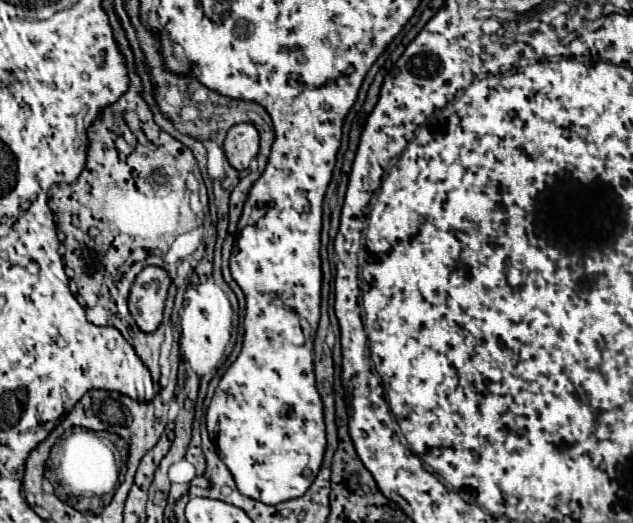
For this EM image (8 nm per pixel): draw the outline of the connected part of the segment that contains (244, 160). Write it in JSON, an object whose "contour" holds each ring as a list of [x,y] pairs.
{"contour":[[[253,123],[233,125],[227,133],[223,149],[231,167],[235,167],[237,171],[245,171],[251,159],[259,153],[259,133],[255,125]]]}

